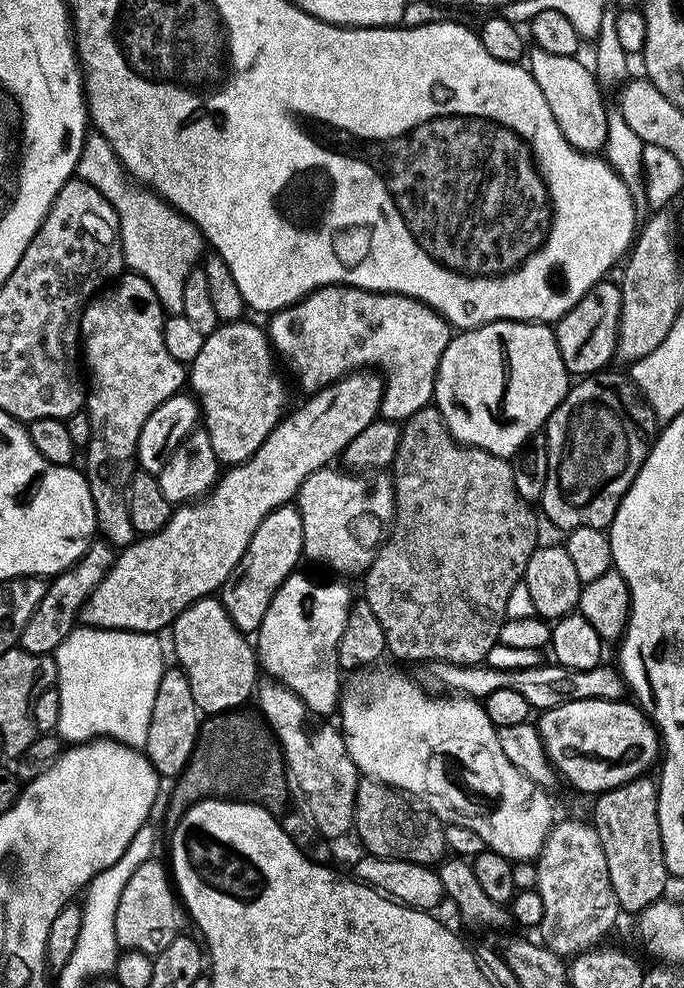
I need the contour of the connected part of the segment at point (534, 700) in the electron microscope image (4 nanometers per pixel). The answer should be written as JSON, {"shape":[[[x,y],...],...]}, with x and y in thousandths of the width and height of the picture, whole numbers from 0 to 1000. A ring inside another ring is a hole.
{"shape":[[[795,670],[787,676],[741,680],[715,674],[673,675],[664,672],[639,671],[635,678],[637,678],[639,686],[652,695],[661,696],[655,698],[683,704],[686,709],[706,711],[716,706],[716,702],[725,702],[728,698],[757,698],[757,702],[763,702],[763,706],[775,711],[779,719],[794,723],[833,711],[911,710],[915,704],[912,685],[908,684],[905,675],[895,673],[893,676],[892,672],[885,670],[868,678],[833,678],[811,670]]]}

